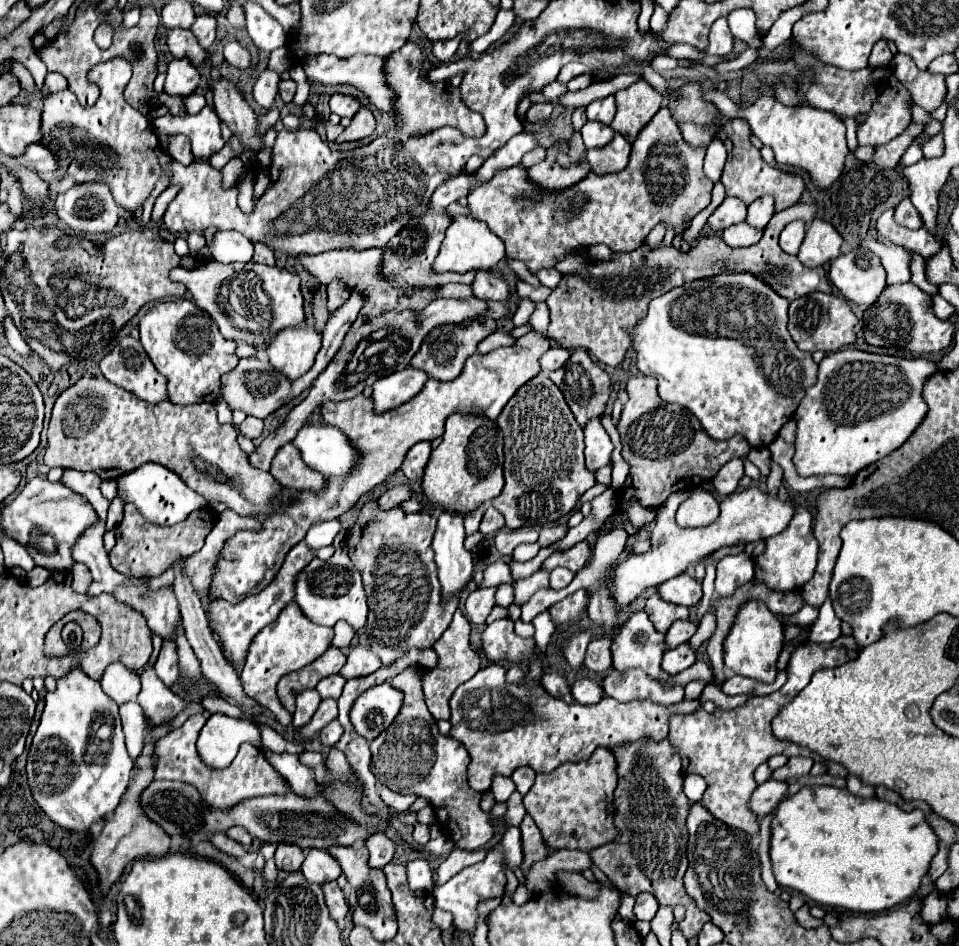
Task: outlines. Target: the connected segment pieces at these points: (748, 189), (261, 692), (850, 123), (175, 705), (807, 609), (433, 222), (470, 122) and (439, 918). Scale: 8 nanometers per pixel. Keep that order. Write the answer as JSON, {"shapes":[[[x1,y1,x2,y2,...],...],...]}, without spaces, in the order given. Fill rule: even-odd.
{"shapes":[[[741,118,733,120,731,124,723,126,723,128,717,132,717,138,721,138,723,144,725,144,727,150,729,150,727,164,725,164,725,170,723,170,723,176,721,176,721,182,723,182,725,188,727,188,727,196,735,196,735,198,743,200,745,204,751,204,753,200,757,200,757,198,769,194,769,196,775,198,775,210,777,210,777,212,779,212,779,210,785,210,785,208,791,208,791,206,799,200,801,192,805,190,805,182,803,182,801,176,797,176,797,174,781,172,781,170,769,166,769,164,761,158,759,150,751,144,749,134,751,134,751,132,749,132,749,124,743,122]],[[295,602,287,604,287,608,283,608,279,618,267,624,267,628,263,628,259,636,255,636,255,640,251,642,243,672,239,674,243,690,247,692,247,696,255,698,261,706,271,710,284,727,289,726,293,716,281,706,277,698,277,682,287,672,299,670,311,664,315,658,319,658,327,650,327,646,331,646,331,640,333,640,333,628,313,624,311,620,307,620,307,616,303,616,301,608]],[[845,118,843,124,847,126,847,142,849,142,849,150,857,148,857,124,851,118]],[[153,668,141,674,141,686,143,688,141,688,141,694,139,694,137,702,141,704,141,708,149,714,149,718,153,722,169,720,171,716,177,716,187,708,187,702,181,700,179,694,173,694,157,678]],[[804,605,799,612,790,615,790,616,780,616,778,617,785,624,786,622,790,622,793,624,797,624,800,626,811,625,819,614,819,607,814,607,811,605]],[[427,210,423,216,417,216,413,220,409,220,397,236,393,236,389,240,389,244,383,250,383,260,381,260,381,276,387,280,397,280,399,286,441,286,441,284,449,284,449,282,459,282,459,284,471,284,473,282,473,272,469,274,433,274,431,272,431,264,439,252,441,240,445,236,445,230,449,228,453,216,445,214,445,212,435,212,435,210]],[[407,42,399,52,393,52,387,58,387,82,389,86,397,92,397,126,399,132,405,136,417,136,417,134,427,134,443,126,455,126,459,128,465,136,483,136,485,124,479,114,469,110,459,94,459,88,453,88,449,82,431,82,423,72,421,72,421,62,423,62,423,52,417,44]],[[435,908,433,920,435,920,435,924,437,924,441,930,447,930,447,928,453,924,453,922,451,922,451,914,445,912,445,910,441,910,441,908]]]}

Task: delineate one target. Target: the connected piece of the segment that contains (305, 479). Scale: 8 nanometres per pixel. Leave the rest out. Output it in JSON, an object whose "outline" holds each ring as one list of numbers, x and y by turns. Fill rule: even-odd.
{"outline":[[289,442,272,460,270,474,289,490,319,490,325,486,325,478,307,468,299,456,299,450]]}

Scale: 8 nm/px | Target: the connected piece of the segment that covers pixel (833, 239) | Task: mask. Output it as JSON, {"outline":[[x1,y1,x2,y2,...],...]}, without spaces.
{"outline":[[815,218,807,226,805,240,801,244,797,258,805,266,823,266,825,262,835,260,839,256,841,244,843,244,843,238,837,234,837,230,831,224]]}

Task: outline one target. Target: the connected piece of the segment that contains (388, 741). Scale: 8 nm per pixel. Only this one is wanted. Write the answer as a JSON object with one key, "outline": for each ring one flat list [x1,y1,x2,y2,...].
{"outline":[[409,666,391,680,395,690,403,690,403,708,391,728,371,740,371,772,393,792,427,798,443,834,461,850,479,850,493,838,491,818,479,808,481,794,467,784,467,750,455,738,439,734,437,722,425,706,421,674,421,666]]}

